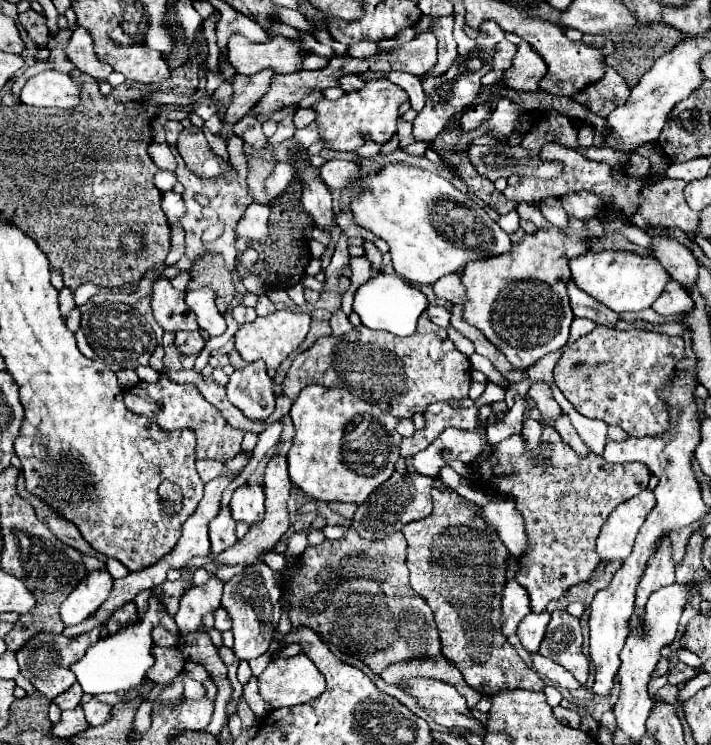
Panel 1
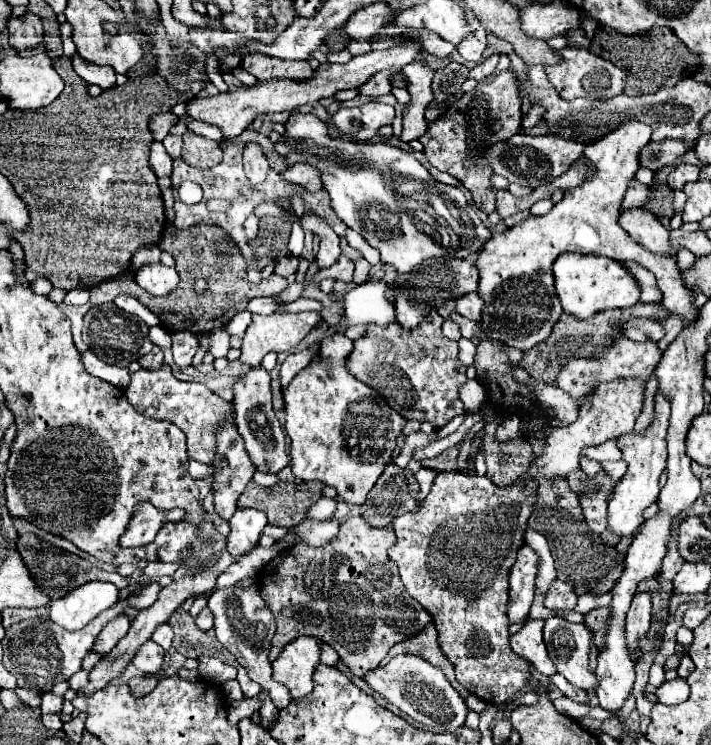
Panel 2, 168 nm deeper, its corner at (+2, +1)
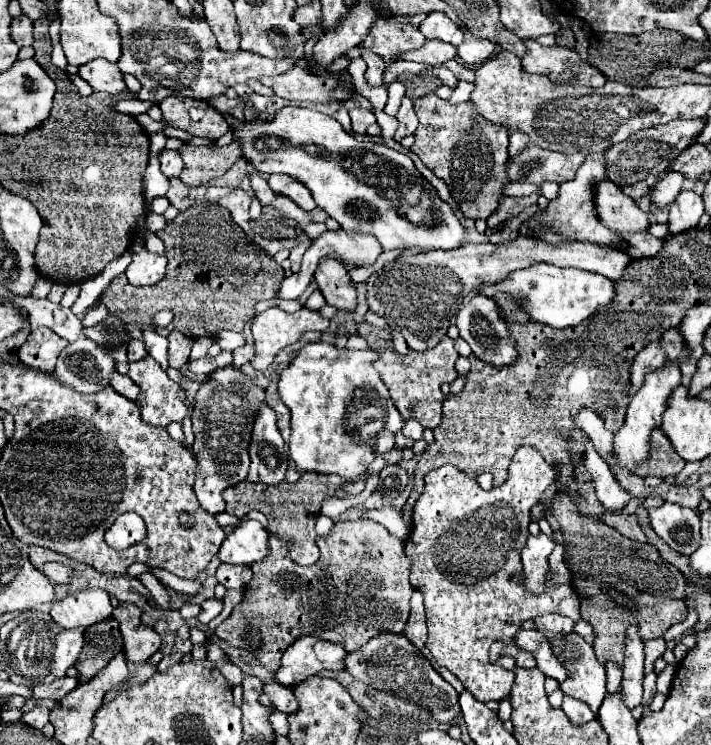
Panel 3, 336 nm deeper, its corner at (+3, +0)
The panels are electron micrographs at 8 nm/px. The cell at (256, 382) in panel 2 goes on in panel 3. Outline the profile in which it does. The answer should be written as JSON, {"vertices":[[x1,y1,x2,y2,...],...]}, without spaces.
{"vertices":[[261,404,259,416,255,420,249,456,249,482,281,484,285,480,285,472,289,468,289,454,285,452,283,438,275,424,275,412,265,404]]}

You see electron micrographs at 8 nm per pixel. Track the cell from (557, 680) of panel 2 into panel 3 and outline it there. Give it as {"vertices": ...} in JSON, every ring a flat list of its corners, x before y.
{"vertices":[[565,696,563,704,561,704,561,710,567,714,567,718,571,720,573,726,583,726,583,724,595,720,595,714,583,702,579,702,575,698,569,698,569,696]]}

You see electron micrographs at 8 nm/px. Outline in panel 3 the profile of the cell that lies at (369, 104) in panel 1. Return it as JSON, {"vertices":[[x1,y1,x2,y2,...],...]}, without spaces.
{"vertices":[[351,108,349,110,351,116,351,124,353,124,353,132,355,134,365,134,365,130,375,124,375,114,371,110,363,110,363,108]]}

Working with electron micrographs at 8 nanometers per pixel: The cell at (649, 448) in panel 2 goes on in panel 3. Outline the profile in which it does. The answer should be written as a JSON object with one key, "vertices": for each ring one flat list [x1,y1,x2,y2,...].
{"vertices":[[667,360,665,366,653,370,645,376,645,382,643,382,641,390,637,390,637,394,631,398,631,404,629,404,627,416,625,416,625,424,619,432,615,432,615,442,613,442,613,456,617,458,617,462,627,472,633,474,635,466,649,460,651,430,661,426,661,416,667,408,667,398,679,384,681,384,681,370,677,370,677,366,673,366,673,362]]}

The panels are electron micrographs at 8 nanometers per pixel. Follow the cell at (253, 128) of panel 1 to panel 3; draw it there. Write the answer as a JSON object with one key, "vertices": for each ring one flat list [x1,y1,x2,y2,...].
{"vertices":[[261,174,251,176,251,186,253,186,253,192,255,192,255,196,259,198,261,206,271,206,271,204,273,204,275,194,273,194,273,190,269,188,267,180,265,180,265,178,261,178]]}

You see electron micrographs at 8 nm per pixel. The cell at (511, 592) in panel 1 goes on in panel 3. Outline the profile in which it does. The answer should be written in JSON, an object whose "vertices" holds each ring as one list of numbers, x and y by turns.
{"vertices":[[537,534,529,536,525,548,521,550,521,560,523,560,523,570,525,570,525,586,531,592,541,592,543,588,543,578,547,572,547,556,555,548,555,542,547,534]]}

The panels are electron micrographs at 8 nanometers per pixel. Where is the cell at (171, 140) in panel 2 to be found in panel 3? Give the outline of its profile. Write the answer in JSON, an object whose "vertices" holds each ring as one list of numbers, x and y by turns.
{"vertices":[[163,150,161,170,167,174,167,178,179,178,179,174,183,170,183,160,177,150]]}

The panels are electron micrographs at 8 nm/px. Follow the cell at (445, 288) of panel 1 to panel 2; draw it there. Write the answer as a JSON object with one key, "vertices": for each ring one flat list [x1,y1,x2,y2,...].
{"vertices":[[466,293,466,297,456,297,456,311,468,319,480,321,482,305,484,305,484,301,480,299,478,293]]}

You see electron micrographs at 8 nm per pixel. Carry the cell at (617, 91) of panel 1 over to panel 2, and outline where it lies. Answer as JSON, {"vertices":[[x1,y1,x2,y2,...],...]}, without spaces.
{"vertices":[[566,47,562,51,558,51,564,61,560,65,554,65,554,67,546,67,546,75,550,79,550,83,558,89,560,97,566,99,566,101,574,101,578,97,584,97,584,99,602,99,602,101,608,101,608,99,614,99,618,95,624,93,624,87,626,87,626,73,622,69,618,69,614,63,586,51,586,49,576,49,576,47]]}

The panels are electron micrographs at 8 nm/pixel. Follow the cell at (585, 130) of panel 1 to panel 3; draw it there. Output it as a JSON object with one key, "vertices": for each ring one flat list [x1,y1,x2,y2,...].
{"vertices":[[527,144,527,148,509,160,507,172,511,182,567,182,575,178,577,168,585,162,585,154,561,154,561,152,549,152,541,150,537,146]]}

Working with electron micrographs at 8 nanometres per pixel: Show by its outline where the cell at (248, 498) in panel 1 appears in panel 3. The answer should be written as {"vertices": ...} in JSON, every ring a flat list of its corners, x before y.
{"vertices":[[243,520,241,526,229,534,219,550,219,560,227,564,251,566,269,554,269,534,257,520]]}

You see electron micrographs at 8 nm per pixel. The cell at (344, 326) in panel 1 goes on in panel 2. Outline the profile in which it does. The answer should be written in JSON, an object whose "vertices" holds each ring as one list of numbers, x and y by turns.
{"vertices":[[334,331,322,339,322,359,302,369,284,391,284,427,292,439,292,473,302,481,322,481,334,487,346,503,362,505,382,469,386,469,406,419,394,413,384,397,346,371,344,361,350,351,352,341,344,333]]}

